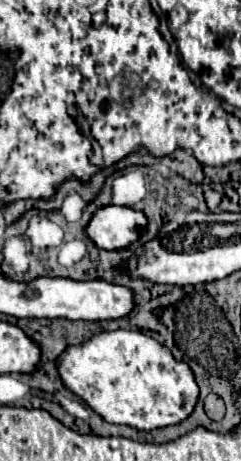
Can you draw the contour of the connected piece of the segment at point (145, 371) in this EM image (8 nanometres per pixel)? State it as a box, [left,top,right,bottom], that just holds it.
[57,330,199,430]

